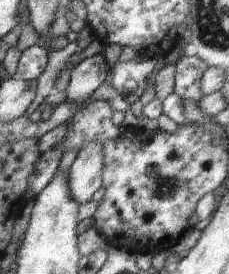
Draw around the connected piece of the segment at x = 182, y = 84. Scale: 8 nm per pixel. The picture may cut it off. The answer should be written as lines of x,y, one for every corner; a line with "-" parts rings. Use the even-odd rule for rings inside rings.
181,57
175,63
175,75
173,75
173,93
179,99
193,99
195,103
201,101
201,97
205,97
201,93
201,77
205,73
209,65
203,63
199,57

